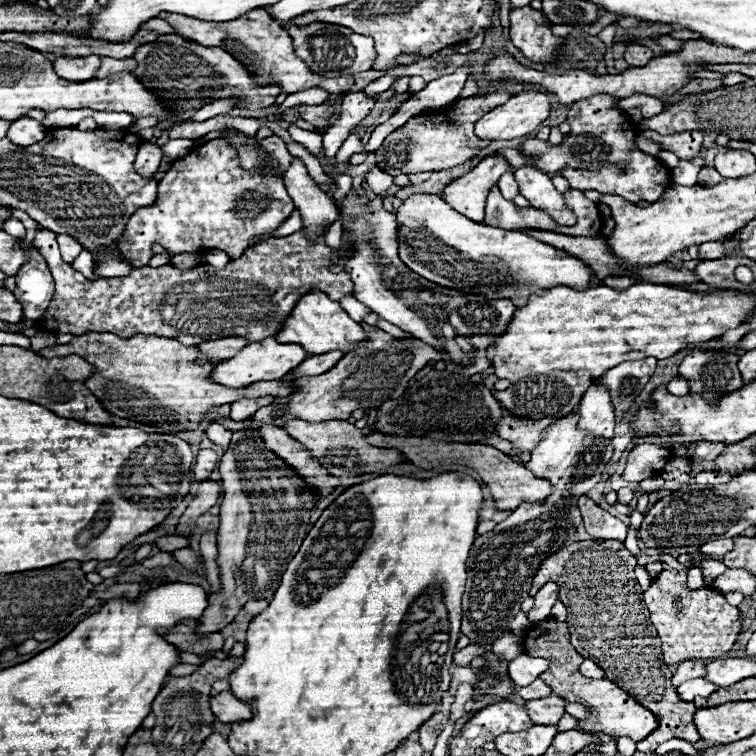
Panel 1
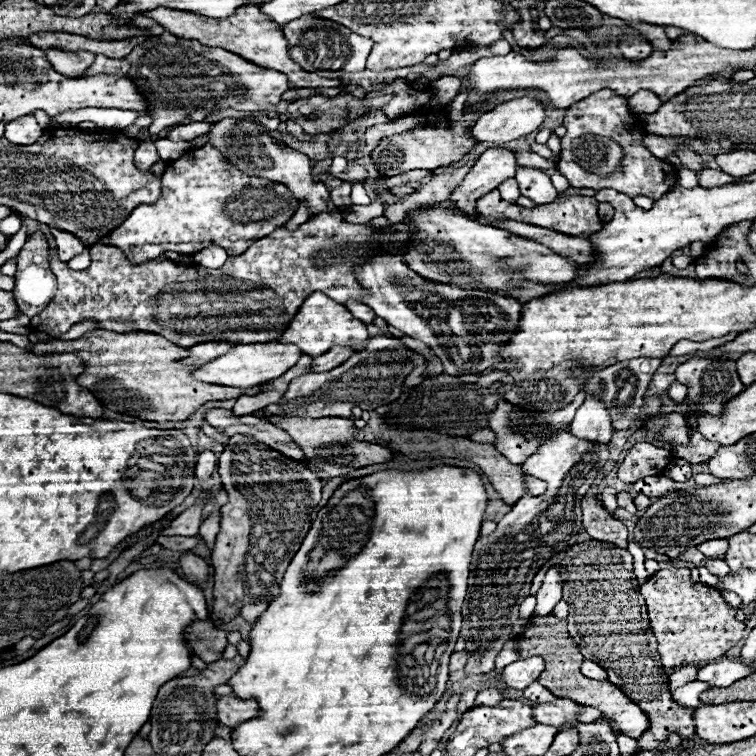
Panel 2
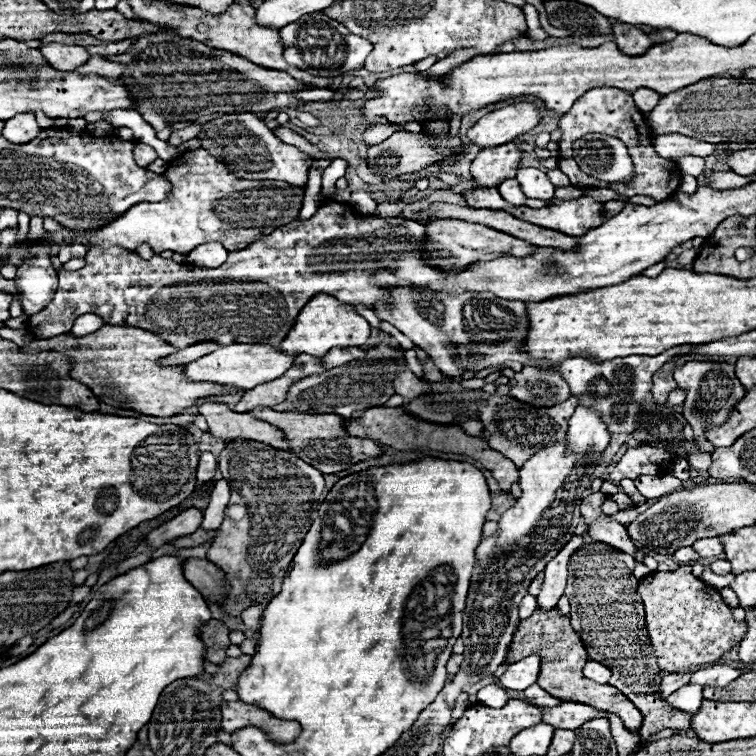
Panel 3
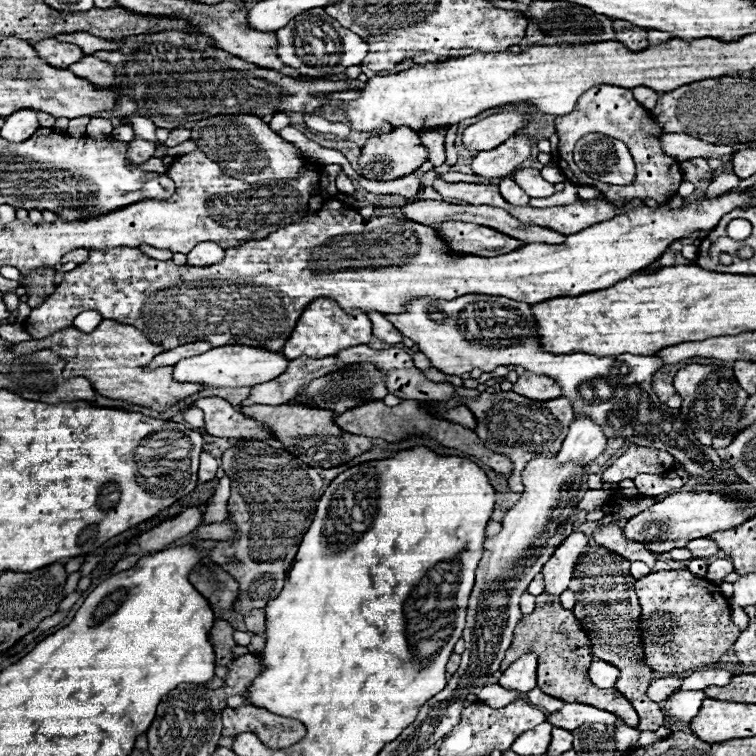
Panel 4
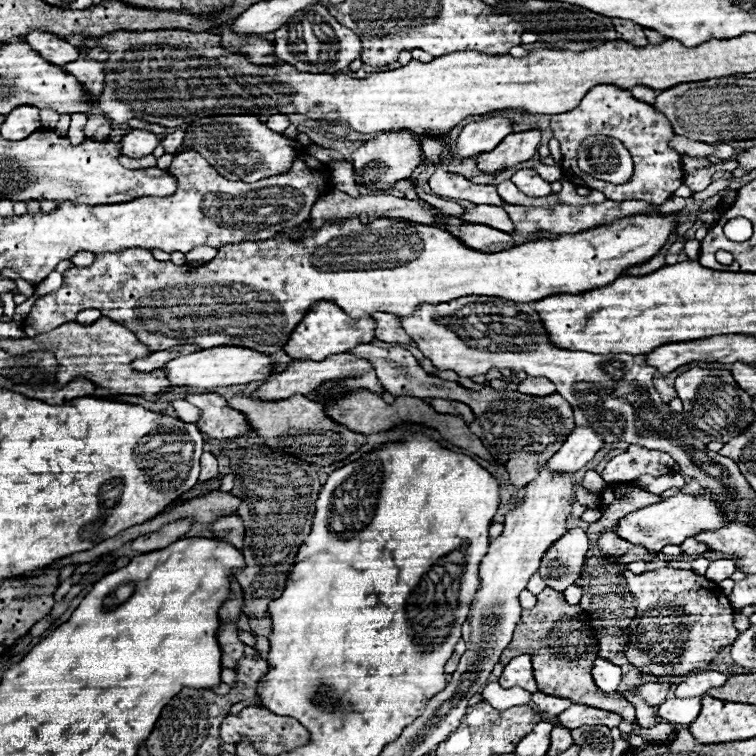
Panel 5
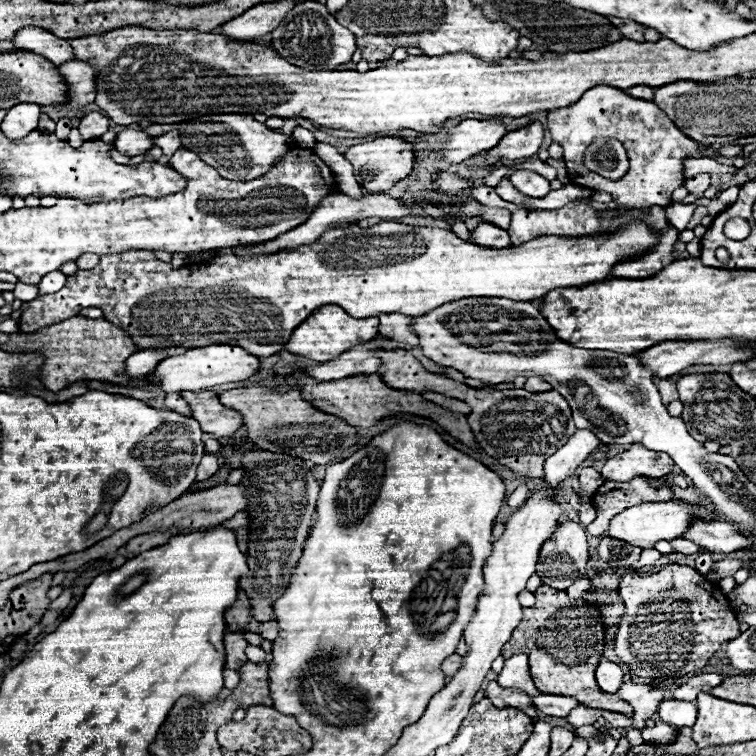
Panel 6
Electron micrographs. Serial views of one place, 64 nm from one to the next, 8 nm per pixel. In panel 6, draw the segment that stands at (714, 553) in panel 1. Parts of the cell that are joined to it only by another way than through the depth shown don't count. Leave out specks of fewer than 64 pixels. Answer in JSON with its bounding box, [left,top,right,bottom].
[672,538,702,554]

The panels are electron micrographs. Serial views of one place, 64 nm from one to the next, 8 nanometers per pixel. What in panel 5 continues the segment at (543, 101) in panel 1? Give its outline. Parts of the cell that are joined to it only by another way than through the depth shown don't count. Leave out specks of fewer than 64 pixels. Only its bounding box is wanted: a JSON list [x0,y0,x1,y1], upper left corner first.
[450,116,512,160]

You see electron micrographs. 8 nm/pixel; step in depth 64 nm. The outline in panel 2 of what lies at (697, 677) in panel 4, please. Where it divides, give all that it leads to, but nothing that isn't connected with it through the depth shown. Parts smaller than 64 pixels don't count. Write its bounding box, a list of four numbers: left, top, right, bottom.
[698,660,754,688]

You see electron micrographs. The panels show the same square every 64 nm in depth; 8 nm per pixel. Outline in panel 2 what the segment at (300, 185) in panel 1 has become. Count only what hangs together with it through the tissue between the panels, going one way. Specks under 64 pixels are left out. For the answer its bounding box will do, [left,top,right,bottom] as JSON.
[208,118,336,216]

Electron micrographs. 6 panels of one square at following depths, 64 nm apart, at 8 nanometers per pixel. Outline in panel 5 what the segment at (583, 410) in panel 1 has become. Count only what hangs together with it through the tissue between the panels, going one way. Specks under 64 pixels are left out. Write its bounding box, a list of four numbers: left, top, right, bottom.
[548,426,604,474]

